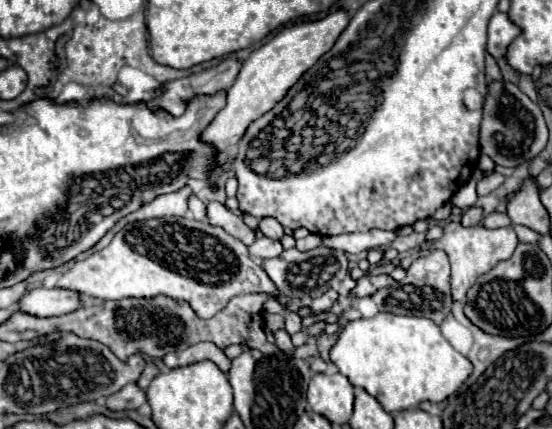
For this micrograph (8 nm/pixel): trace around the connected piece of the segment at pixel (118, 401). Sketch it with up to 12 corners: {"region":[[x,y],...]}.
{"region":[[136,383],[110,395],[112,411],[138,409],[148,401],[146,391]]}

